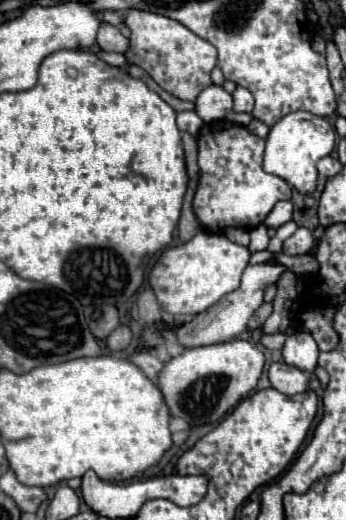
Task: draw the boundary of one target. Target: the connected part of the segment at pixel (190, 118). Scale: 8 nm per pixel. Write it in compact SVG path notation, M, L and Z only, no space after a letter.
M180 112L176 122L178 122L178 128L182 132L190 132L192 136L196 136L204 124L204 120L196 112Z

